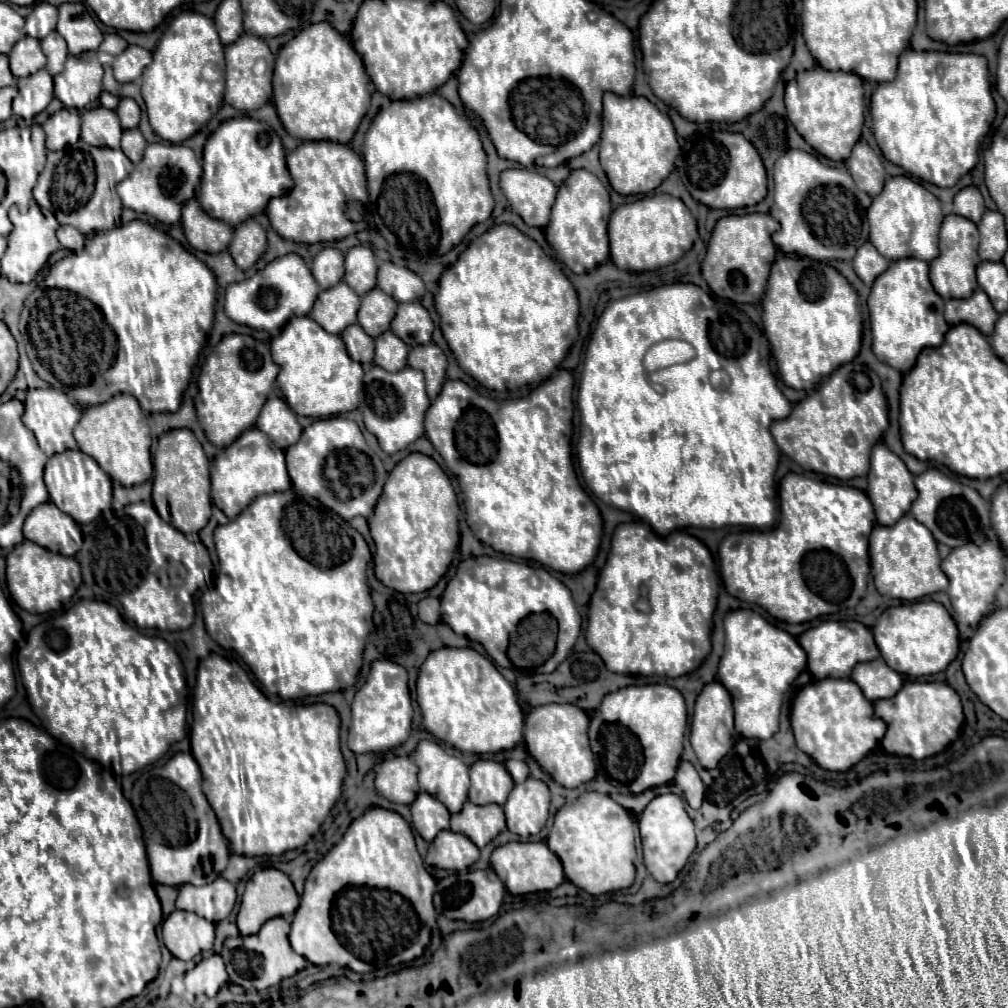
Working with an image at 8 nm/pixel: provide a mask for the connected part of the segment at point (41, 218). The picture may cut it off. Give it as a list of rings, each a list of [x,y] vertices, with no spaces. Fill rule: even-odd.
[[[34,201],[30,203],[30,209],[26,213],[20,213],[18,207],[12,207],[10,221],[14,229],[8,235],[8,249],[2,257],[2,275],[6,275],[12,283],[30,283],[36,273],[46,265],[48,257],[60,249],[60,243],[56,239],[56,229],[60,225],[54,215],[44,215]]]

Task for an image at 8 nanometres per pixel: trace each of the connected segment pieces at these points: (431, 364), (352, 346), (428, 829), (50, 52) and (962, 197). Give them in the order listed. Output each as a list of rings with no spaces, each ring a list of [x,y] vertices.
[[[434,343],[418,345],[418,349],[410,351],[408,365],[424,373],[426,391],[430,393],[430,399],[434,399],[440,393],[442,383],[446,379],[446,355],[444,355],[444,351]]]
[[[350,325],[350,329],[344,329],[342,339],[346,343],[346,349],[350,357],[362,365],[370,365],[374,359],[374,339],[368,333],[362,333],[360,325]]]
[[[418,793],[412,811],[412,825],[422,835],[426,843],[430,843],[442,829],[450,829],[450,811],[428,793]]]
[[[54,31],[46,39],[42,39],[40,45],[42,45],[42,51],[46,55],[46,69],[52,75],[58,75],[64,69],[64,61],[68,57],[68,47],[66,47],[64,37]]]
[[[964,187],[958,191],[952,203],[952,213],[962,215],[974,223],[982,219],[984,213],[984,199],[976,187]]]

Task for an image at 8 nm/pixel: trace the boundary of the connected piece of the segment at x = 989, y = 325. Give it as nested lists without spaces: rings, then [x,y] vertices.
[[[976,289],[974,295],[968,299],[946,301],[944,319],[948,325],[968,323],[968,325],[974,325],[980,333],[992,335],[998,313],[994,313],[994,307],[990,305],[990,299],[986,297],[986,293],[982,293],[982,289]]]

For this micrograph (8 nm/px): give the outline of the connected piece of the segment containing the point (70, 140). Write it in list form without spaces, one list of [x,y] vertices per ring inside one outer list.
[[[68,109],[54,113],[42,127],[46,131],[48,151],[62,151],[76,145],[80,139],[80,117],[76,113],[70,113]]]

